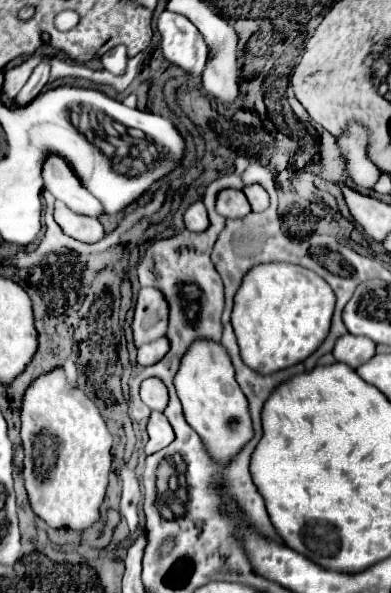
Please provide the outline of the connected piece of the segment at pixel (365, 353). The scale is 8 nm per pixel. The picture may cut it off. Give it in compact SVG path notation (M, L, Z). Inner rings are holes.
M345 333L335 341L333 347L333 357L341 363L347 363L353 369L367 363L367 359L371 359L373 355L375 355L375 343L363 335Z

